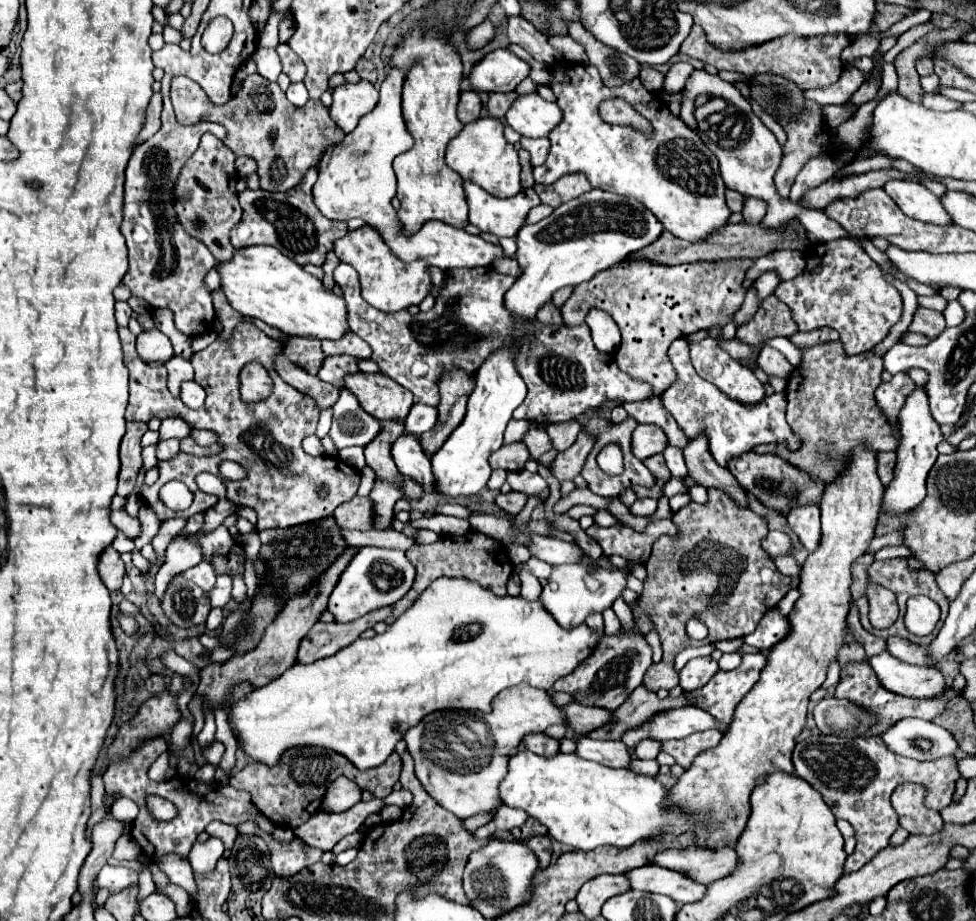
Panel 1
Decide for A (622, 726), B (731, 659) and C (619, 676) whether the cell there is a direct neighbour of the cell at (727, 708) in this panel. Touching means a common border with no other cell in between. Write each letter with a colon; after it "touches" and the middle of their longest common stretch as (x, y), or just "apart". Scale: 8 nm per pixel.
A: touches (692, 698)
B: touches (732, 669)
C: apart

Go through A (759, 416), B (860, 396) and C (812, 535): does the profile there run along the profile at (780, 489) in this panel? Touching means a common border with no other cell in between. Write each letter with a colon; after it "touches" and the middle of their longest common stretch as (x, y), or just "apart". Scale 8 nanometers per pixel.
A: touches (737, 455)
B: touches (791, 465)
C: touches (800, 503)

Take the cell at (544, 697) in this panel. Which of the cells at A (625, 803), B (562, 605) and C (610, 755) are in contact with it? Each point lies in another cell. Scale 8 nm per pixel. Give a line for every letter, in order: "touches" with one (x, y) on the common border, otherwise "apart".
A: touches (504, 777)
B: apart
C: apart

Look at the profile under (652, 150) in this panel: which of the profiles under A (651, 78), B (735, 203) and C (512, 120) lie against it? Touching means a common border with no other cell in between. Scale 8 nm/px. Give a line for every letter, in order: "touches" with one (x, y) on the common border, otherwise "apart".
A: touches (646, 86)
B: touches (725, 200)
C: touches (560, 120)

